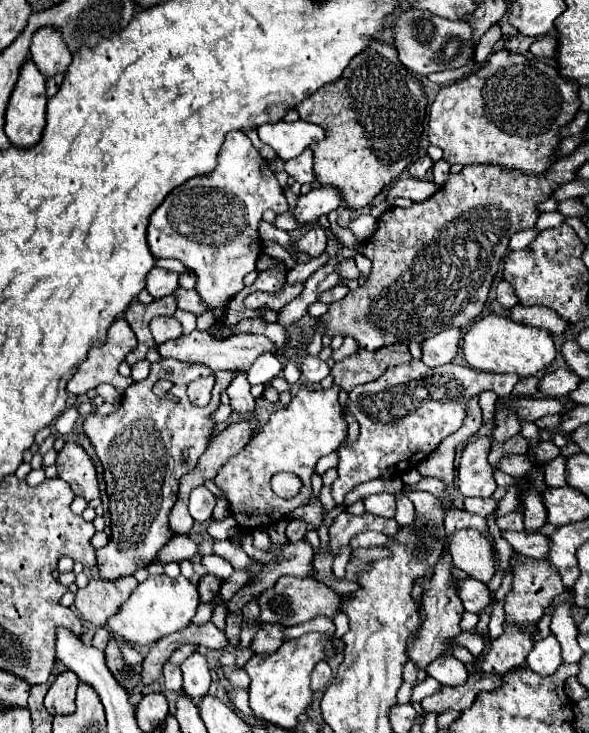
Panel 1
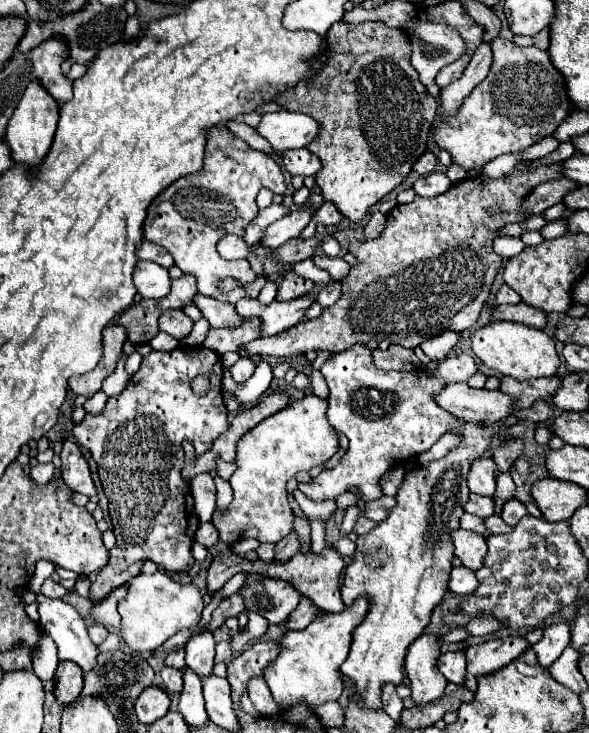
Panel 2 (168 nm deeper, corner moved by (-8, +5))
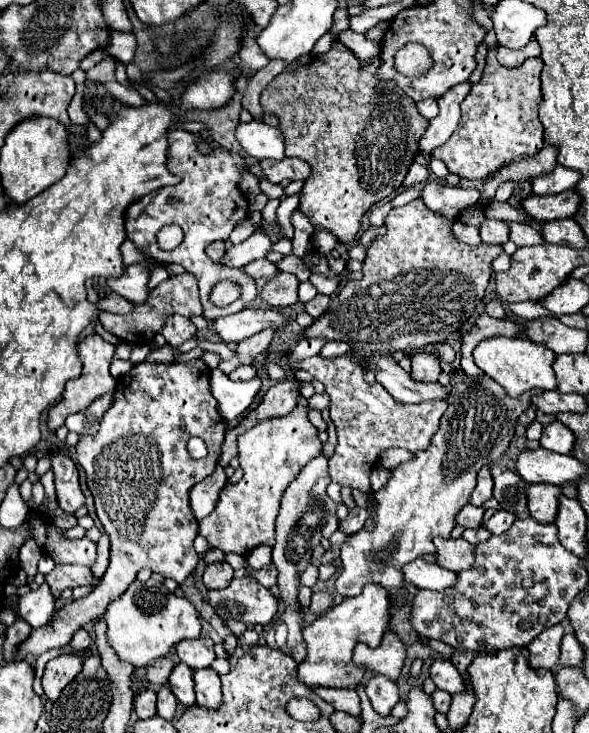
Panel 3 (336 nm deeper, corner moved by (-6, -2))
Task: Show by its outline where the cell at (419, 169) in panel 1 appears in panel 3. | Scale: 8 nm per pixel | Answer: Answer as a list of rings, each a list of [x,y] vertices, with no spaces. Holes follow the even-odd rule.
[[[419,152],[419,156],[413,160],[413,166],[409,168],[407,176],[405,176],[405,182],[403,186],[415,186],[415,184],[421,184],[429,178],[429,164],[425,160],[425,156]]]

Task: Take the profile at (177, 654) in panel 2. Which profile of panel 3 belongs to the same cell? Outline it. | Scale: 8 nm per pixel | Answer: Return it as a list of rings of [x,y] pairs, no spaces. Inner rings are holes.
[[[159,658],[145,670],[145,680],[151,684],[163,686],[163,684],[167,684],[173,668],[175,668],[175,662],[171,658]]]

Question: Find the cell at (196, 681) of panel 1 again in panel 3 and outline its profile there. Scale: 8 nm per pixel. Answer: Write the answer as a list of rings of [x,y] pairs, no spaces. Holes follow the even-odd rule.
[[[195,638],[195,640],[181,640],[177,644],[179,660],[185,662],[191,670],[209,668],[215,660],[213,640],[211,638]]]

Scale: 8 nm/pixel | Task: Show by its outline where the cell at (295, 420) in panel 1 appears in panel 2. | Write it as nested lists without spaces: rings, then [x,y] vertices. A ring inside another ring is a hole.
[[[309,393],[283,411],[267,417],[239,439],[235,459],[237,471],[231,477],[233,501],[223,513],[215,513],[211,519],[223,543],[231,545],[247,537],[253,537],[259,543],[279,543],[293,531],[293,511],[287,505],[285,483],[299,471],[323,465],[339,449],[337,433],[329,425],[325,411],[327,401]]]

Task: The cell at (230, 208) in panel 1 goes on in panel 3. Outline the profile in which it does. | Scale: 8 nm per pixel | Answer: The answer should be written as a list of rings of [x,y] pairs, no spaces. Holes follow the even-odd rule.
[[[175,128],[169,132],[169,170],[177,176],[181,176],[183,180],[175,186],[165,186],[141,200],[137,200],[135,204],[131,204],[127,208],[127,216],[125,216],[125,230],[127,230],[127,238],[145,254],[149,254],[151,258],[163,262],[163,264],[181,264],[189,274],[193,274],[199,280],[199,296],[201,296],[201,304],[203,304],[203,316],[207,320],[215,320],[227,314],[235,314],[243,308],[247,308],[247,304],[251,300],[257,298],[257,286],[253,278],[247,278],[247,274],[239,268],[227,268],[227,266],[219,266],[217,262],[213,262],[205,248],[215,242],[215,240],[225,240],[229,238],[229,234],[233,232],[233,228],[237,224],[241,224],[247,214],[249,214],[249,202],[243,196],[243,192],[239,190],[243,172],[249,172],[249,166],[245,164],[245,160],[235,154],[225,150],[223,146],[219,146],[213,138],[203,138],[201,134],[193,134],[181,128]],[[201,140],[207,140],[207,144],[211,146],[209,154],[201,154],[197,144]],[[167,224],[179,224],[183,228],[183,242],[171,250],[165,252],[157,246],[155,234],[167,226]],[[219,280],[235,280],[243,292],[241,298],[235,300],[233,304],[229,304],[227,308],[215,308],[209,302],[209,292],[215,286],[215,282]]]

